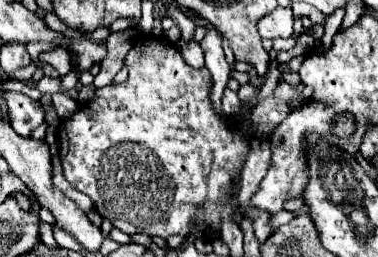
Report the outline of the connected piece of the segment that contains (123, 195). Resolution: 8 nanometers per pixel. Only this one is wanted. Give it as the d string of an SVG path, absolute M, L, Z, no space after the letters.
M139 35L133 41L131 51L125 57L125 67L129 71L129 77L125 83L111 83L107 87L101 87L95 91L95 97L91 101L87 101L85 105L81 105L67 121L63 121L61 129L59 129L59 157L63 163L63 173L65 179L79 189L81 193L89 195L95 203L95 209L101 213L101 217L109 219L113 223L113 227L121 229L127 235L133 233L145 233L149 237L171 237L171 235L181 235L187 237L191 235L191 231L199 231L199 233L207 233L207 231L217 231L221 233L221 213L227 205L227 199L237 191L239 181L241 181L241 171L247 159L247 153L251 151L251 139L249 135L241 129L241 127L233 127L229 125L217 111L215 107L211 107L211 73L207 71L207 67L203 69L193 69L191 65L185 63L185 59L181 57L179 49L167 41L167 39L157 39L151 35Z

